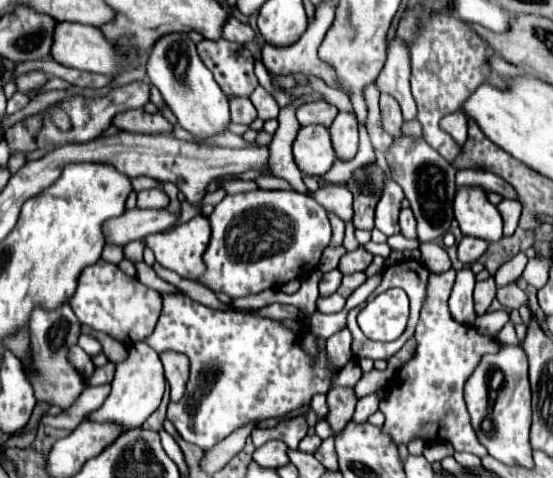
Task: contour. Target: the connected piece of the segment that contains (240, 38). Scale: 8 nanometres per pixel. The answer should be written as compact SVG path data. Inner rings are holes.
M234 16L226 22L226 28L222 30L222 36L224 36L226 40L230 40L230 42L236 42L236 44L248 44L248 42L256 44L256 42L258 42L258 40L256 40L256 32L254 32L248 24L240 22L240 20L234 18Z

